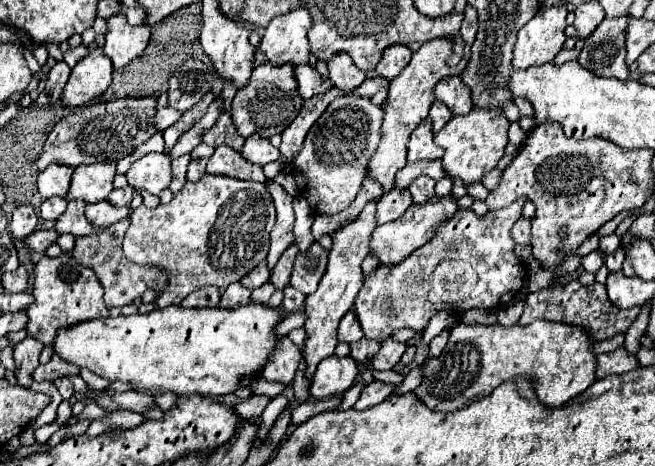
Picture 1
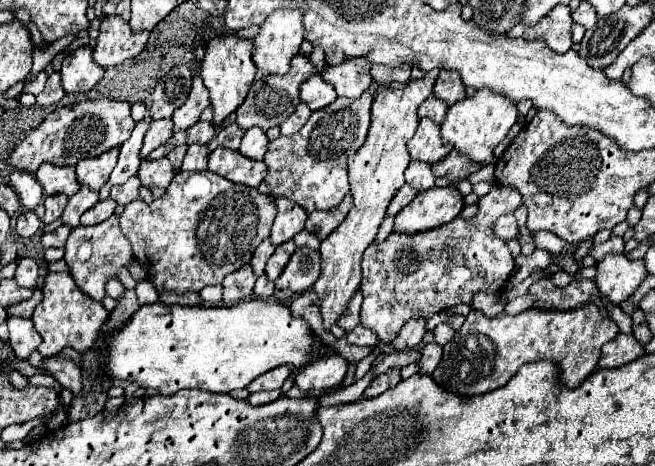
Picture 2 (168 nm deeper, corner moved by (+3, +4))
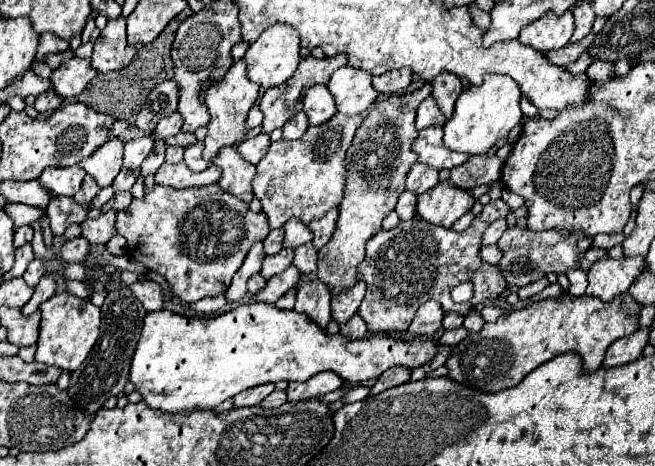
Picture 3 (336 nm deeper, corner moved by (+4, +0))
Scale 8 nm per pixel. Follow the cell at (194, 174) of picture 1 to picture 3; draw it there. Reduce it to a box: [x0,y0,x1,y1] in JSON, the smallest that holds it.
[183,142,209,172]

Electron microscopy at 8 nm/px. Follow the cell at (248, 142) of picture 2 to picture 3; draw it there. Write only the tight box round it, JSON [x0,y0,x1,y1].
[237,134,269,164]

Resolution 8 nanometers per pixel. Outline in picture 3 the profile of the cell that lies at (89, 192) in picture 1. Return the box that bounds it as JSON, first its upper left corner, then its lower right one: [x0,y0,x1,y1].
[79,138,123,188]

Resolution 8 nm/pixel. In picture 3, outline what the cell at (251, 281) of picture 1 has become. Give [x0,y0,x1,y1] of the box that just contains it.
[265,228,285,256]

